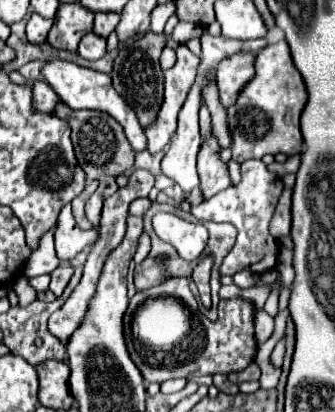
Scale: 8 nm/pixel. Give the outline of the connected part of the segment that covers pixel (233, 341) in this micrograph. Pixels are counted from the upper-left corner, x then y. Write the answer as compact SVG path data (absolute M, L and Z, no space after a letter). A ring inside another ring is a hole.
M186 293L182 295L184 307L190 311L190 331L188 335L176 343L172 349L168 351L156 351L162 357L154 361L154 367L150 369L148 361L134 361L138 365L138 369L142 371L146 381L166 381L166 379L176 379L176 377L192 377L192 375L214 375L214 373L222 373L228 375L232 371L244 371L256 355L256 339L254 339L254 305L250 301L244 299L228 299L228 301L220 301L218 307L218 319L216 321L208 321L202 313L198 313L198 305L196 301ZM196 329L196 337L188 339L190 333ZM190 341L194 343L194 347L190 347ZM186 345L186 349L184 349Z

